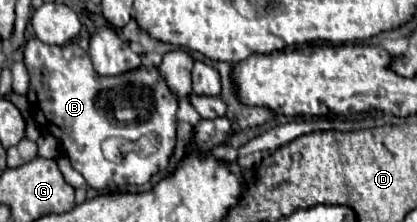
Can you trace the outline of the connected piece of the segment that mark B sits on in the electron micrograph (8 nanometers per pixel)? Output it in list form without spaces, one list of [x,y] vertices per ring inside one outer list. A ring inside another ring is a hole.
[[[38,38],[24,44],[24,64],[30,72],[28,102],[34,110],[36,122],[42,132],[50,132],[60,140],[64,154],[92,188],[106,190],[146,184],[152,174],[168,166],[176,144],[178,98],[168,88],[158,68],[148,68],[142,64],[118,76],[100,76],[94,70],[90,56],[78,46],[78,42],[48,46]],[[112,136],[122,136],[130,142],[148,136],[156,150],[150,156],[128,152],[122,164],[108,162],[102,156],[100,144]]]

